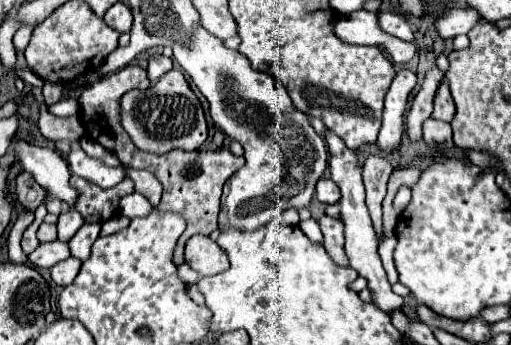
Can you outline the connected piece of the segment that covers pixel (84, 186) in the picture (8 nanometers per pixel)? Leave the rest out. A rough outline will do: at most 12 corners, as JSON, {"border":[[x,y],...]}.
{"border":[[75,174],[81,196],[75,210],[99,224],[117,216],[121,196],[133,182],[105,190]]}

